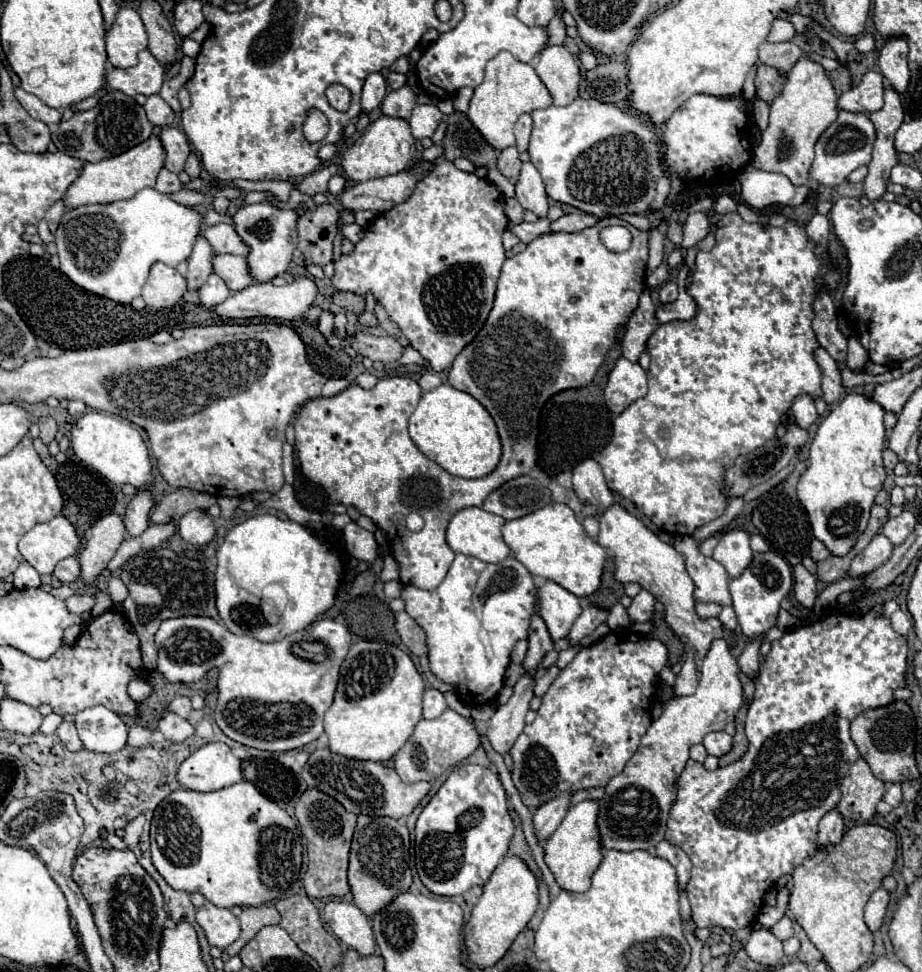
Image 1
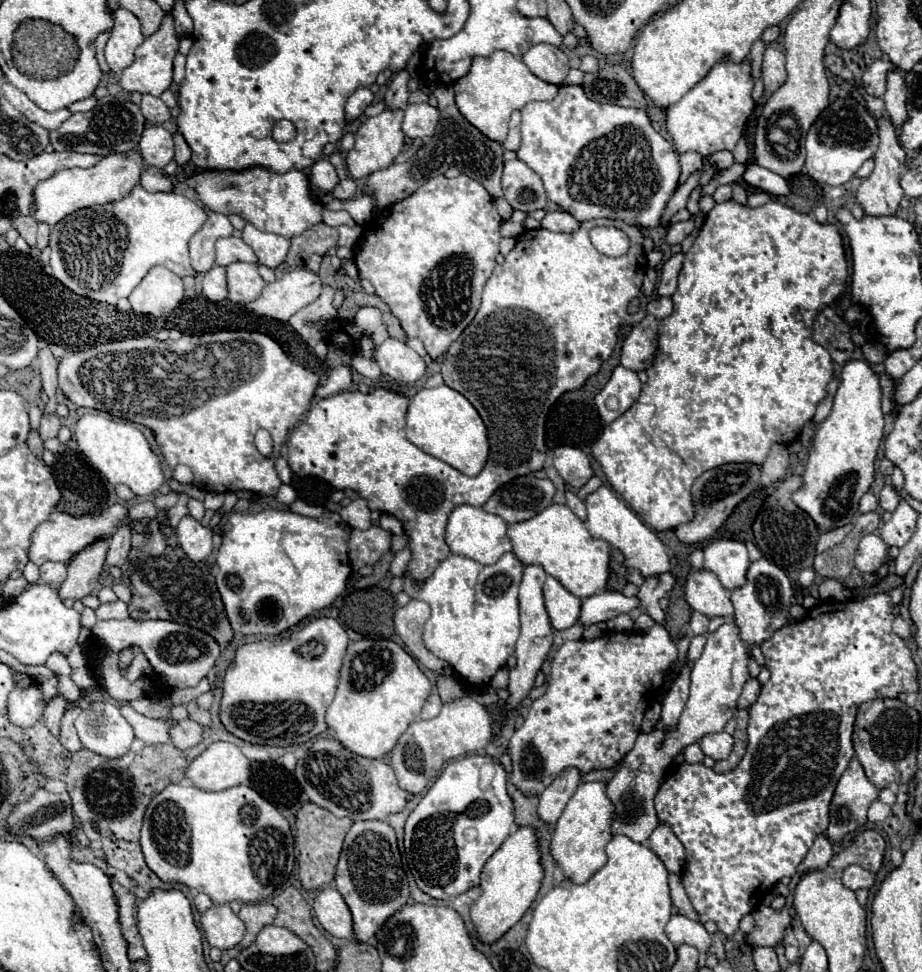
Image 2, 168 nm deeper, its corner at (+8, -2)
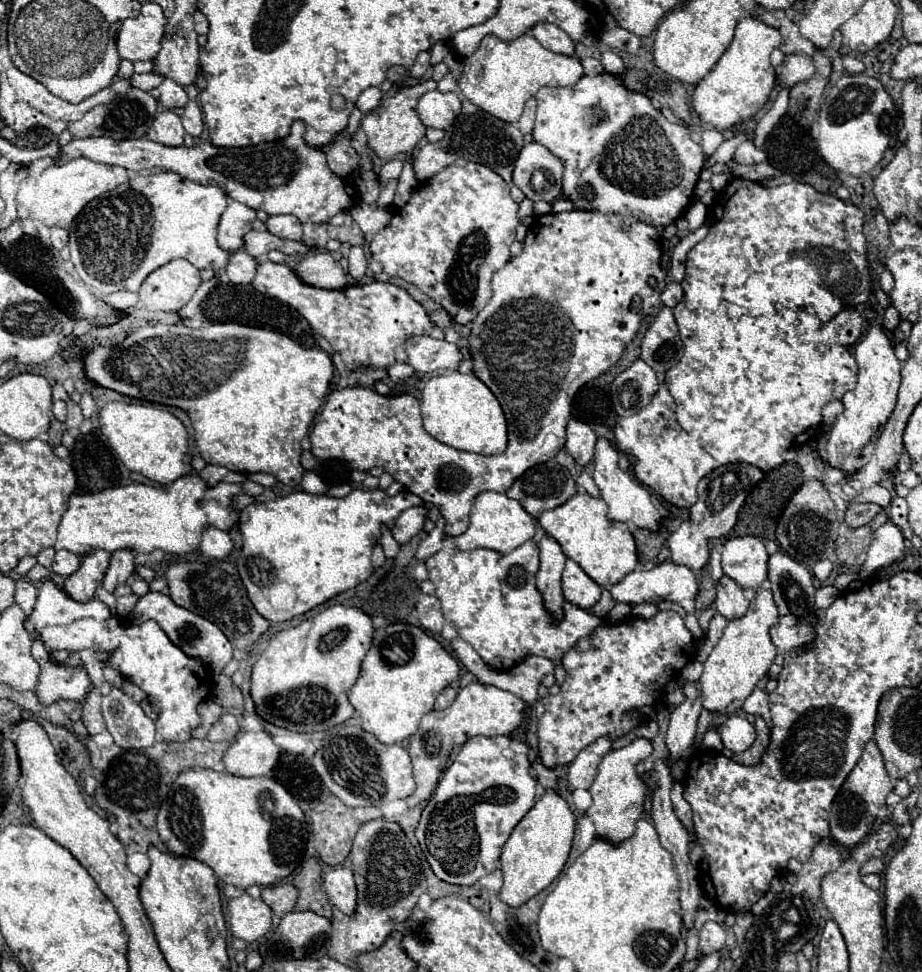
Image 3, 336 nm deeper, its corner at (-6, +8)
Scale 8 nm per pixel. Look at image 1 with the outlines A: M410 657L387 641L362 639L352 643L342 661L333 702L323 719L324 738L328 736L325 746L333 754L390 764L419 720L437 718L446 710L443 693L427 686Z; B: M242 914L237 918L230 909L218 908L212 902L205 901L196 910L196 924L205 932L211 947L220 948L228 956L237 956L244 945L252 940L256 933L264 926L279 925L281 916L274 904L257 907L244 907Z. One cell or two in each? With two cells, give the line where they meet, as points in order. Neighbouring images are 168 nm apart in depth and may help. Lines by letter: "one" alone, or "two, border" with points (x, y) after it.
A: two, border (426, 685), (421, 698), (423, 718)
B: two, border (238, 918), (239, 936), (223, 951)

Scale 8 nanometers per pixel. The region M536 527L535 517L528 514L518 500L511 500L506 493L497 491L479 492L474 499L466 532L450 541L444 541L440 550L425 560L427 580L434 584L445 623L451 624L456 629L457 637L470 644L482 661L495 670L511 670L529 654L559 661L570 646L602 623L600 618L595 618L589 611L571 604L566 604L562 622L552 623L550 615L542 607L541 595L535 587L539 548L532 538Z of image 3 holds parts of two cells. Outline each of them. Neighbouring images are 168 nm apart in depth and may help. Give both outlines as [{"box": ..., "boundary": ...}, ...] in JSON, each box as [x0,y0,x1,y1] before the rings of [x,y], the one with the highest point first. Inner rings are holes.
[{"box":[450,491,537,554],"boundary":[[[497,491],[479,492],[474,499],[470,515],[470,524],[464,534],[451,538],[450,542],[458,549],[472,550],[474,548],[488,548],[499,554],[508,554],[523,542],[531,541],[535,536],[537,524],[535,517],[522,508],[518,500],[511,500],[506,493]]]},{"box":[425,540,602,670],"boundary":[[[532,540],[523,542],[508,554],[499,554],[488,548],[462,550],[450,541],[444,541],[440,550],[425,560],[425,566],[427,580],[434,584],[435,595],[440,601],[445,623],[451,624],[452,628],[456,629],[457,637],[470,644],[482,661],[495,670],[511,670],[529,654],[559,661],[570,646],[602,623],[600,618],[595,618],[589,611],[571,604],[566,604],[562,622],[552,623],[550,615],[542,607],[541,595],[535,587],[535,576],[539,569],[539,548]]]}]

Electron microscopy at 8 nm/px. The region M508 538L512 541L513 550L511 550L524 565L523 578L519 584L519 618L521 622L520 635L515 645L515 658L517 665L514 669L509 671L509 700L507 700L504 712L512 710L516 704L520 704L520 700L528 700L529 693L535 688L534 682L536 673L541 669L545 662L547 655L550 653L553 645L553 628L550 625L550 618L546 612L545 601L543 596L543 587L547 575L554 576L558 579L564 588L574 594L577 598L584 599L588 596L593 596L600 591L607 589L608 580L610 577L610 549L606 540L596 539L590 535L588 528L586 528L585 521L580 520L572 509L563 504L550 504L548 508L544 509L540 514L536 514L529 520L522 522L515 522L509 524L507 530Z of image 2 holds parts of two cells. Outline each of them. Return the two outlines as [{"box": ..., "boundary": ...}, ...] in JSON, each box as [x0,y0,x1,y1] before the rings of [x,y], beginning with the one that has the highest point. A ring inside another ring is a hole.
[{"box":[507,503,611,598],"boundary":[[[553,503],[529,520],[509,524],[507,535],[512,541],[511,551],[523,565],[542,566],[547,575],[557,578],[577,598],[588,598],[608,588],[611,546],[591,536],[585,521],[567,505]]]},{"box":[504,564,553,712],"boundary":[[[537,564],[524,565],[523,578],[519,584],[519,618],[521,622],[520,635],[515,645],[515,658],[517,665],[509,671],[509,700],[507,700],[504,712],[512,710],[520,700],[528,700],[529,693],[535,688],[536,673],[541,669],[547,655],[553,645],[553,628],[546,612],[543,596],[543,587],[547,574],[542,566]]]}]

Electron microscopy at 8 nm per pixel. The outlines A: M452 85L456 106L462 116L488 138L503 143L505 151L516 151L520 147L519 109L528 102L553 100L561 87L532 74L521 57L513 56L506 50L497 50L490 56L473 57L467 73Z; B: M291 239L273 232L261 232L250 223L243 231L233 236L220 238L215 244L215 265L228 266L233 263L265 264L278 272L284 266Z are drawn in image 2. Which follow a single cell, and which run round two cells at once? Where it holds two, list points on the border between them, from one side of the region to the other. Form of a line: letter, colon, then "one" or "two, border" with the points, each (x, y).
A: two, border (518, 110), (516, 109), (509, 117), (508, 129), (503, 143)
B: two, border (239, 234), (240, 238), (257, 257), (257, 263)

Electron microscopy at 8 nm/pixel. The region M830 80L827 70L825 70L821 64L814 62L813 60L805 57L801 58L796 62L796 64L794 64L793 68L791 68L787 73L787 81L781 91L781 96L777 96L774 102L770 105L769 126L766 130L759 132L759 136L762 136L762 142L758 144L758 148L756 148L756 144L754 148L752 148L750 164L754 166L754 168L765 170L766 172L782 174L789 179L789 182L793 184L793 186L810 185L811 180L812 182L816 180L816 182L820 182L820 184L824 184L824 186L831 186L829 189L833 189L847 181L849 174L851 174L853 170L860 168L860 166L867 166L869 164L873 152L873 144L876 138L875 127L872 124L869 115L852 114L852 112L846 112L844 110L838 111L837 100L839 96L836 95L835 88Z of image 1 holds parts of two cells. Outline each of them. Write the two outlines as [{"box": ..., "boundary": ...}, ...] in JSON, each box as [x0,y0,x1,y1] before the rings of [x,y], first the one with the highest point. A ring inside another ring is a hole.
[{"box":[751,58,838,186],"boundary":[[[801,58],[794,64],[793,68],[787,73],[787,81],[781,91],[781,96],[777,96],[770,105],[769,126],[764,131],[759,132],[762,142],[756,144],[751,151],[751,165],[758,170],[782,174],[789,179],[793,186],[810,185],[809,177],[810,165],[815,157],[815,144],[822,132],[836,120],[838,107],[835,88],[831,79],[828,77],[827,70],[808,58]]]},{"box":[809,111,876,189],"boundary":[[[838,111],[836,120],[822,132],[815,144],[815,157],[810,165],[809,177],[833,189],[847,181],[849,174],[860,166],[867,166],[873,152],[876,130],[869,115]]]}]

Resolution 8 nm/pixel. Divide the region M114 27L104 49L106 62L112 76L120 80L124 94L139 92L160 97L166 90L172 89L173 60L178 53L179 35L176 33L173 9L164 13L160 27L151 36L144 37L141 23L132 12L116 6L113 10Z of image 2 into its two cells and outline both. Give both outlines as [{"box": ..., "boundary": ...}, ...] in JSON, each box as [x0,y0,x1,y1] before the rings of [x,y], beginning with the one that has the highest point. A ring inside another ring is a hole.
[{"box":[104,6,144,77],"boundary":[[[116,6],[113,10],[114,27],[104,49],[112,76],[117,77],[135,60],[135,50],[144,42],[141,23],[132,12]]]},{"box":[117,9,179,97],"boundary":[[[171,9],[164,13],[164,19],[162,19],[160,27],[156,32],[153,32],[151,36],[145,37],[144,42],[136,48],[133,64],[117,76],[117,80],[120,80],[122,90],[126,90],[124,94],[128,95],[139,92],[142,95],[152,94],[152,96],[160,97],[166,90],[172,89],[174,86],[172,61],[179,50],[179,39],[179,35],[176,33],[173,9]]]}]

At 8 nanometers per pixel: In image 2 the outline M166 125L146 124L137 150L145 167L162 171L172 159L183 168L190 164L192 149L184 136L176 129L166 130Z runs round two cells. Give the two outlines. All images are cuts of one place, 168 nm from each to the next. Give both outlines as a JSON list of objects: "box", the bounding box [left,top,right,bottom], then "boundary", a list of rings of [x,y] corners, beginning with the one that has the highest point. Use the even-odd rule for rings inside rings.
[{"box":[137,124,175,171],"boundary":[[[146,124],[137,150],[140,151],[145,167],[162,171],[168,162],[174,158],[175,149],[172,130],[166,130],[166,125]]]},{"box":[172,129,192,168],"boundary":[[[174,129],[172,130],[172,133],[175,149],[173,159],[179,165],[179,167],[183,168],[183,166],[190,164],[192,149],[190,149],[190,145],[186,142],[180,131]]]}]

